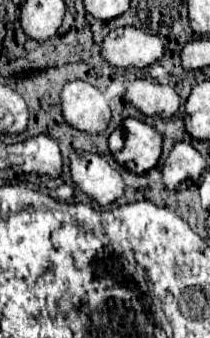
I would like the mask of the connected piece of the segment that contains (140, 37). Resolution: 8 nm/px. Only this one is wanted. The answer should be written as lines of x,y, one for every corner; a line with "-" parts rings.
118,27
102,43
102,57
114,67
148,67
160,61
166,43
148,31
136,27

